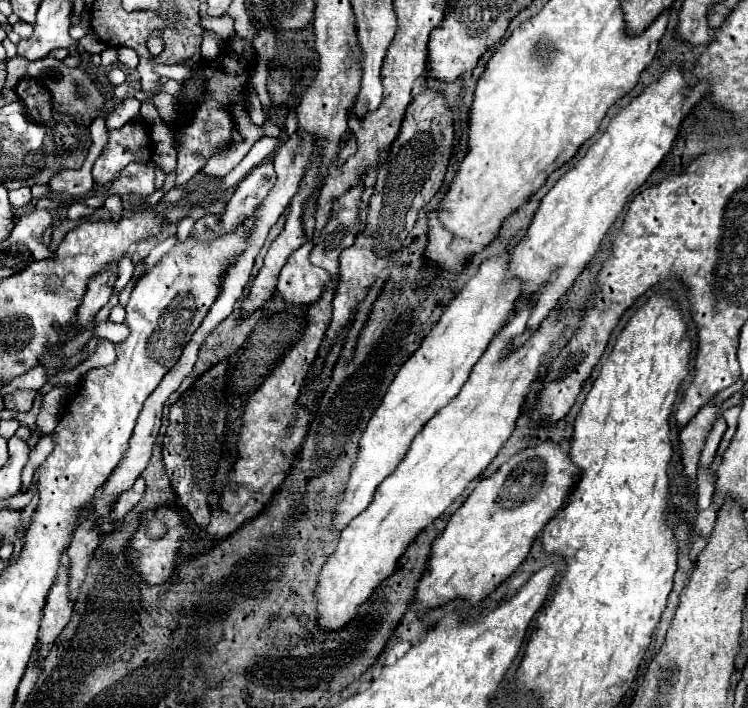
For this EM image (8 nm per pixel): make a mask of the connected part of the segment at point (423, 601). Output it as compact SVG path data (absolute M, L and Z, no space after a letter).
M546 439L534 447L526 447L520 453L512 455L496 473L486 479L480 479L476 489L450 517L444 533L432 545L428 569L424 571L416 593L416 601L420 603L420 607L438 607L456 597L466 597L472 603L478 603L488 593L492 593L526 559L534 539L542 533L546 523L564 507L566 497L570 495L578 477L580 469L572 463L570 453L564 449L564 445Z

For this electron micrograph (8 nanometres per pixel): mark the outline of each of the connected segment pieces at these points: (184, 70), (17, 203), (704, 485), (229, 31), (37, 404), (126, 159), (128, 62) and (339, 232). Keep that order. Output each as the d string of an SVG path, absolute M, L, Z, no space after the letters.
M156 65L156 73L160 77L168 77L168 79L174 79L178 83L184 83L190 79L190 69L188 67L166 67L166 65Z
M22 187L18 191L10 191L8 195L10 195L10 203L14 209L22 209L24 205L28 205L32 201L32 193L28 187Z
M720 417L714 423L714 427L706 439L706 445L702 449L700 461L698 461L698 471L696 471L696 475L698 475L697 512L700 509L710 507L710 503L712 503L712 495L716 491L716 473L710 471L710 467L712 467L712 461L716 457L716 451L718 451L718 445L720 445L724 431L726 431L726 421Z
M222 15L222 17L208 17L208 19L202 19L200 25L204 29L210 29L210 31L216 31L222 39L230 39L234 35L234 19L228 17L228 15Z
M38 393L36 399L34 399L34 407L30 409L30 413L13 411L15 420L20 421L22 425L26 425L26 427L32 431L32 437L42 437L42 433L38 431L38 425L36 425L36 417L38 417L38 413L40 413L42 399L44 399L44 395Z
M126 123L122 129L110 131L108 145L94 163L92 177L94 183L104 185L114 181L120 171L132 161L148 161L152 155L150 133L144 129L146 123Z
M118 47L118 59L122 65L126 65L130 69L136 69L136 65L138 65L138 53L134 49L120 49Z
M364 179L354 185L352 189L348 189L346 193L342 193L340 197L334 199L332 203L332 211L330 211L330 219L328 219L328 225L322 229L312 253L310 253L310 261L312 265L318 265L322 269L326 269L330 275L338 275L338 257L340 253L352 245L352 241L356 239L358 235L358 221L360 221L360 197L364 193Z

